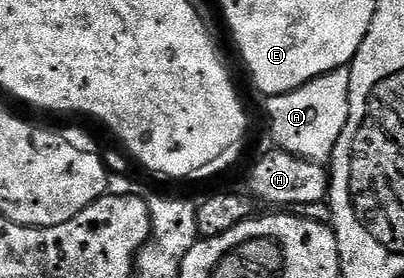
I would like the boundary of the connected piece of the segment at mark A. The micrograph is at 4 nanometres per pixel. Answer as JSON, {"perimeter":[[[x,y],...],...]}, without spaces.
{"perimeter":[[[350,68],[335,69],[307,81],[292,93],[278,93],[267,98],[268,117],[272,120],[272,137],[286,153],[307,161],[328,163],[346,127],[350,99]]]}

